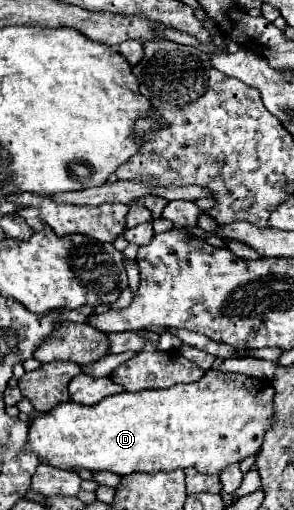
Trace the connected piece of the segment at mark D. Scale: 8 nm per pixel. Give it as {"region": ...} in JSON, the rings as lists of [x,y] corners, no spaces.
{"region":[[[207,370],[201,380],[191,382],[191,384],[177,384],[177,386],[161,388],[161,390],[121,392],[121,394],[107,396],[107,398],[103,398],[101,402],[97,402],[93,406],[83,406],[83,404],[77,404],[77,402],[63,402],[57,408],[53,408],[51,412],[39,414],[31,422],[31,426],[29,426],[29,442],[27,442],[25,448],[37,452],[41,456],[43,464],[49,464],[49,466],[55,466],[55,468],[65,468],[65,470],[73,470],[75,466],[81,466],[81,468],[87,468],[91,472],[111,470],[111,472],[115,472],[119,476],[125,476],[125,474],[133,474],[133,472],[171,472],[171,470],[177,470],[177,468],[185,470],[189,466],[195,466],[203,474],[221,474],[223,468],[227,468],[229,464],[237,464],[237,462],[241,462],[241,460],[245,460],[249,456],[255,456],[261,450],[263,436],[271,428],[269,426],[271,424],[271,416],[275,414],[275,410],[273,410],[273,396],[275,396],[275,390],[273,390],[269,380],[249,378],[249,376],[243,376],[243,374],[223,374],[219,370]]]}

